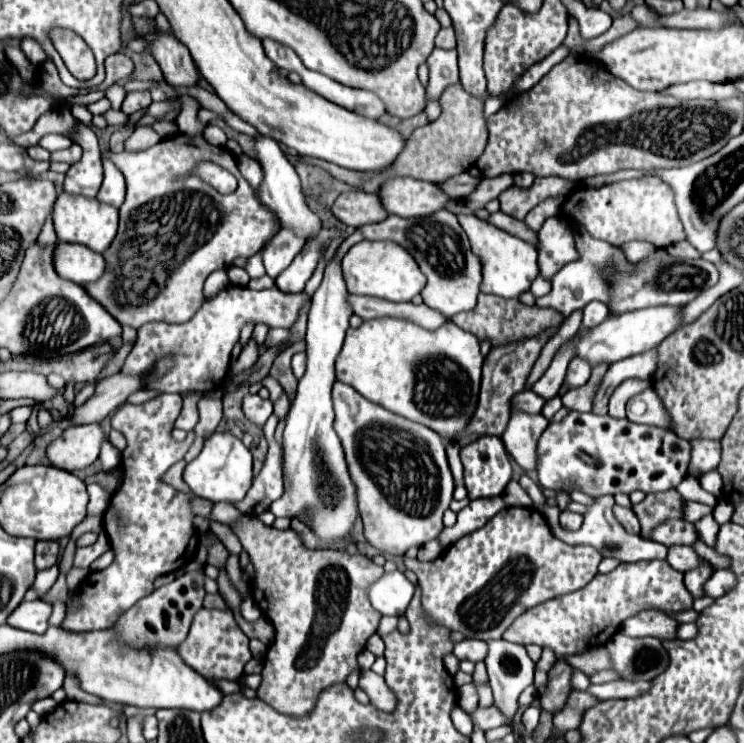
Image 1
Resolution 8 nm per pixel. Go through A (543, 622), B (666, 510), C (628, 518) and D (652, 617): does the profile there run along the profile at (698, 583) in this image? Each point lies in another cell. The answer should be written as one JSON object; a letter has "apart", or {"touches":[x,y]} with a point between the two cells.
{"A":{"touches":[686,587]},"B":"apart","C":"apart","D":"apart"}

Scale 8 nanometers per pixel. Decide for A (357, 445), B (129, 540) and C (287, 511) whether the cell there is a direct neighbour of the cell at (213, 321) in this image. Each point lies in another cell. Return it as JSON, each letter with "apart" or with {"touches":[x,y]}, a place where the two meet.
{"A":"apart","B":{"touches":[172,392]},"C":{"touches":[319,284]}}

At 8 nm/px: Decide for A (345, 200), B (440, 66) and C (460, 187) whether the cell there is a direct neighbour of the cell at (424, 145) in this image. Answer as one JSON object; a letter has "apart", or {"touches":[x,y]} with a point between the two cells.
{"A":{"touches":[368,191]},"B":{"touches":[447,87]},"C":{"touches":[451,176]}}

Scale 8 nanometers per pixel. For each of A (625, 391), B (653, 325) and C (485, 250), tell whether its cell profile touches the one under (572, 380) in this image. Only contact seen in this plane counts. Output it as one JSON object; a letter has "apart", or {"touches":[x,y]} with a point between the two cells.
{"A":"apart","B":{"touches":[585,359]},"C":"apart"}

